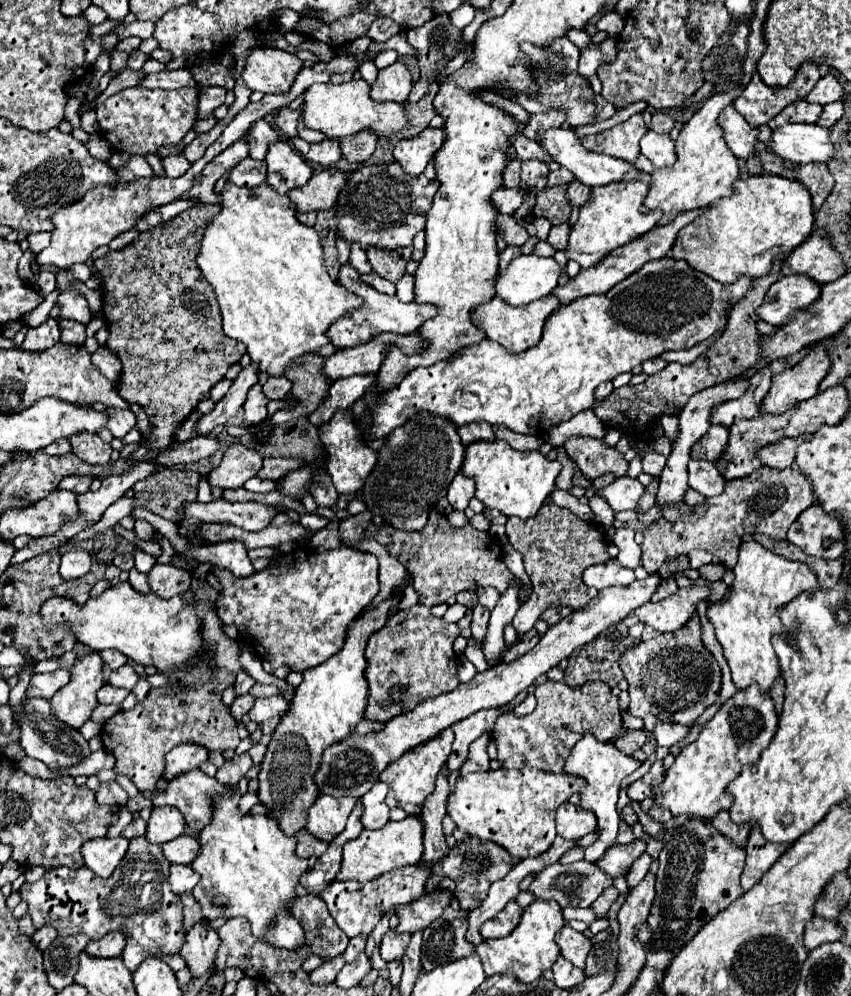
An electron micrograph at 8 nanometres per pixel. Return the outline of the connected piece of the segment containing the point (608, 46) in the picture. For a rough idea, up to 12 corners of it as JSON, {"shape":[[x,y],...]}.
{"shape":[[616,41],[590,43],[582,51],[578,73],[594,93],[602,91],[598,67],[616,59]]}

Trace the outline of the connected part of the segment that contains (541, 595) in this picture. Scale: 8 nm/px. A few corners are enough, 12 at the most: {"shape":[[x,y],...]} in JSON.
{"shape":[[546,503],[510,517],[532,595],[518,637],[546,609],[586,607],[590,565],[612,559],[600,525]]}

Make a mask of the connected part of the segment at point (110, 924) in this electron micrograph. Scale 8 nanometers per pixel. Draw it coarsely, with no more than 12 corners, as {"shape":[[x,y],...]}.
{"shape":[[142,835],[108,879],[58,867],[20,897],[36,929],[124,931],[130,973],[186,933],[170,861]]}

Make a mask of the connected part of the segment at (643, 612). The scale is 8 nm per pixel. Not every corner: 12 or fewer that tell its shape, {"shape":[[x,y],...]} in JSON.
{"shape":[[710,587],[678,589],[660,603],[644,603],[634,615],[654,629],[682,629]]}

